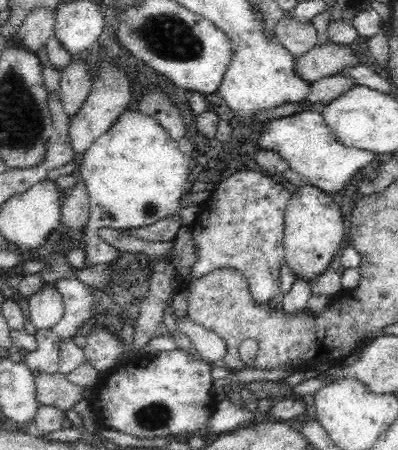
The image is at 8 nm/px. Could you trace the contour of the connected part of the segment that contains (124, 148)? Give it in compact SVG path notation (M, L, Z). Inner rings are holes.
M124 110L118 120L99 136L90 148L80 157L80 177L89 196L89 218L85 228L85 253L87 266L102 264L104 254L92 252L92 240L98 236L100 228L108 227L119 231L153 225L171 214L179 212L178 201L185 193L190 182L188 178L192 168L191 158L178 149L178 142L156 122L152 116L146 116L139 110Z

